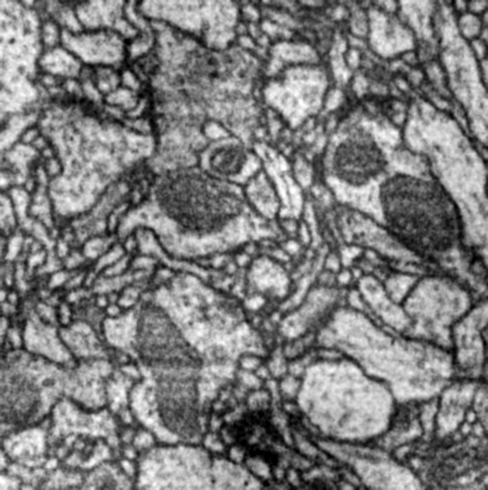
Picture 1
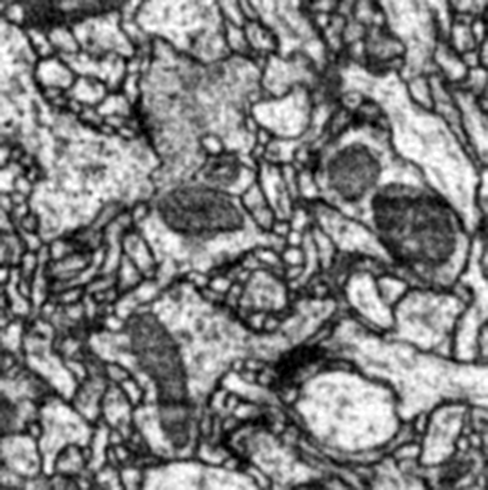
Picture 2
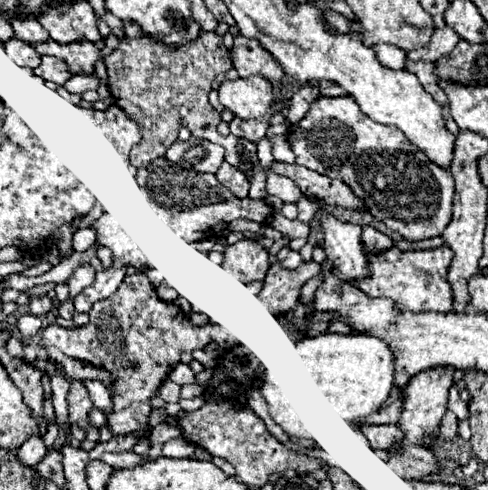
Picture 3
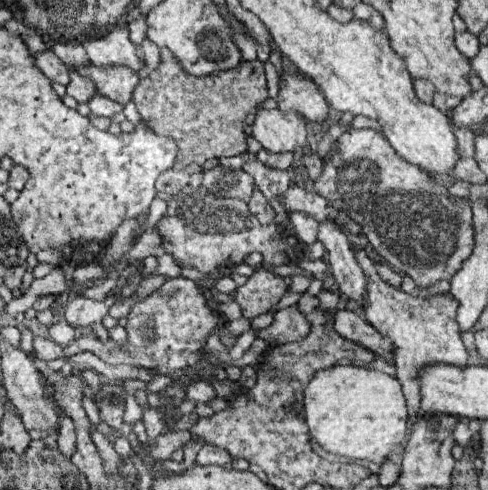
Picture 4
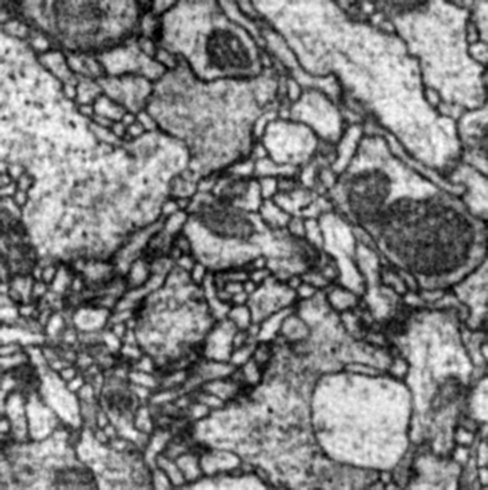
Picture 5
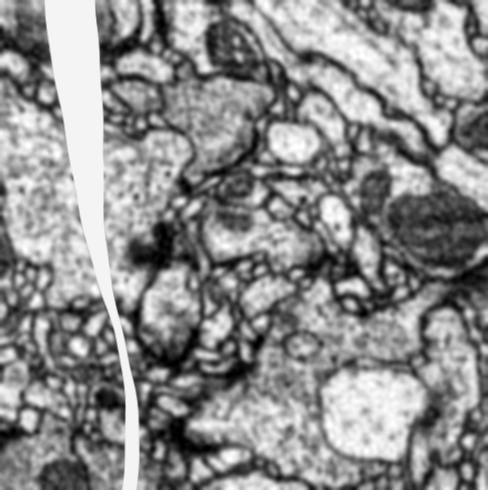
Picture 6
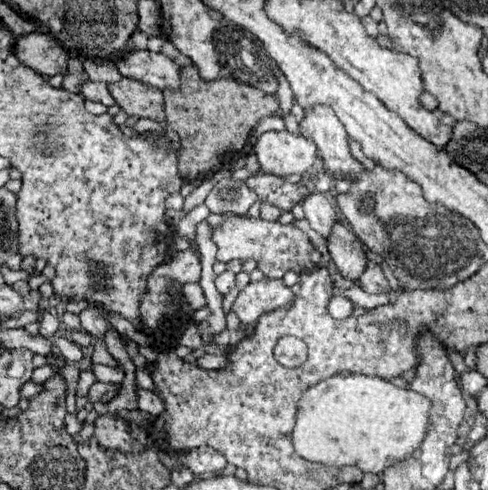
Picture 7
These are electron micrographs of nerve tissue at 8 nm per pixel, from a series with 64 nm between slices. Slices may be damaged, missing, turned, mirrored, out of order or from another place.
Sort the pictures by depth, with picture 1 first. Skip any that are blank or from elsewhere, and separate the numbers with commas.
1, 2, 3, 4, 5, 6, 7

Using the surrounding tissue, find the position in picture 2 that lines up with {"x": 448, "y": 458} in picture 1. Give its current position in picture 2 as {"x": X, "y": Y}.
{"x": 445, "y": 466}

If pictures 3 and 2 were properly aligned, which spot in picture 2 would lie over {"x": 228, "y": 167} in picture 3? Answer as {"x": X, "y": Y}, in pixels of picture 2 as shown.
{"x": 256, "y": 193}

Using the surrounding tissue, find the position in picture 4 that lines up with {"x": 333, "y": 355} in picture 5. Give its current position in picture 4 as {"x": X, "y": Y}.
{"x": 326, "y": 349}

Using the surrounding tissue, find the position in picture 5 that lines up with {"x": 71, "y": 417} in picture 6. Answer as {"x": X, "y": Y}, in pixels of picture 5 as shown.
{"x": 81, "y": 420}

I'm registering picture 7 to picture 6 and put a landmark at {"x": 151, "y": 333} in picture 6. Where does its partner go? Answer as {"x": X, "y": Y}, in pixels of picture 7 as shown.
{"x": 146, "y": 330}

